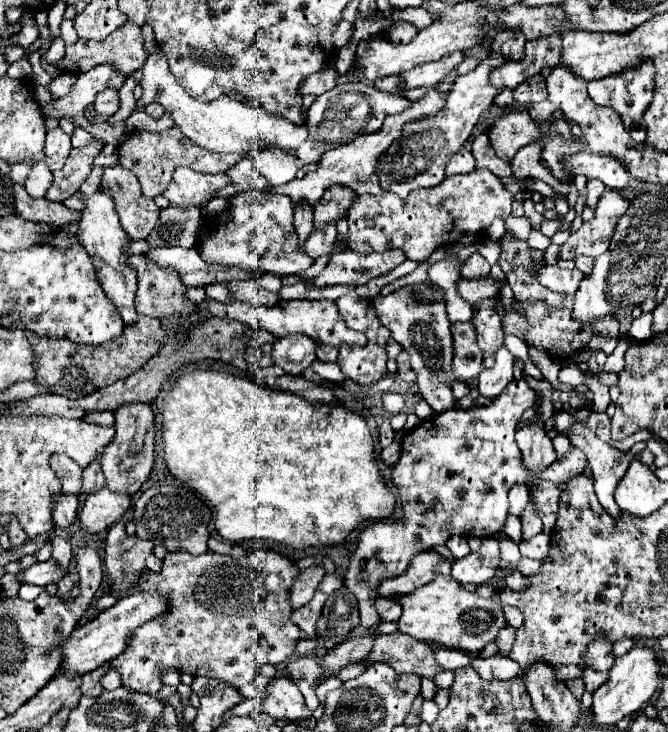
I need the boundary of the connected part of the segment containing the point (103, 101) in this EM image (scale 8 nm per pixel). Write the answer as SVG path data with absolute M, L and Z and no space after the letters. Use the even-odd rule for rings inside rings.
M104 90L96 96L96 102L94 102L94 110L98 114L104 114L104 116L112 116L116 110L120 108L120 98L118 98L118 90Z

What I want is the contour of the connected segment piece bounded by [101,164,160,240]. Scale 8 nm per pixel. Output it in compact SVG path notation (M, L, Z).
M120 164L108 166L102 170L102 188L116 202L116 212L126 234L132 240L148 238L150 230L158 222L160 208L154 200L142 196L136 176Z

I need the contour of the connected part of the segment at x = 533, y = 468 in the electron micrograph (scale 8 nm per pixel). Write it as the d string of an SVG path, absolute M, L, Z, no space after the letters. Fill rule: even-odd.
M532 420L526 428L518 430L516 442L524 456L524 466L532 474L540 474L556 460L556 450L552 440L546 436L542 420Z

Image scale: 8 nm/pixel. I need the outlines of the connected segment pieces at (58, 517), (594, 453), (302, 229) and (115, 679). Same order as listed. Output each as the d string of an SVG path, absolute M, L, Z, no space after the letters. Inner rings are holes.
M62 490L52 494L52 518L58 528L66 528L76 520L78 496L68 496Z
M584 422L580 426L584 428L586 438L570 438L570 442L588 456L588 466L594 480L594 492L602 508L610 516L618 518L622 516L622 510L614 500L614 488L618 486L618 480L622 480L622 474L626 474L632 456L644 450L647 446L646 442L637 442L627 452L614 450L608 444L604 444L596 434L592 434Z
M300 206L294 210L294 230L298 234L298 244L304 244L306 238L310 236L310 232L314 230L312 226L312 208L310 206Z
M110 670L110 672L106 672L106 676L102 676L102 688L104 690L114 690L118 686L122 686L122 678L118 676L116 670Z

